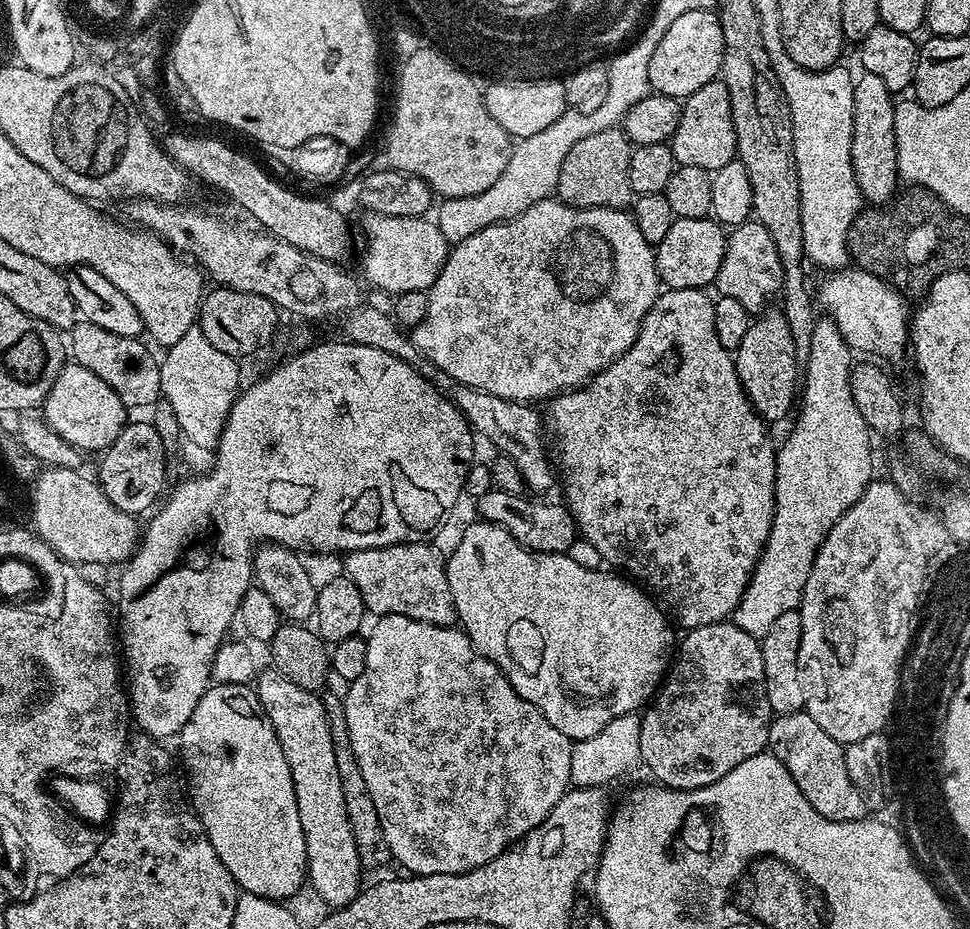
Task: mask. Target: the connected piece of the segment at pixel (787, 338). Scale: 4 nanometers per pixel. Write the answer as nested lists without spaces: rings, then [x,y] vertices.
[[[783,311],[767,312],[757,315],[749,323],[742,342],[734,350],[734,359],[748,401],[765,421],[773,422],[782,419],[788,411],[791,413],[797,403],[798,371],[795,366],[794,338]]]

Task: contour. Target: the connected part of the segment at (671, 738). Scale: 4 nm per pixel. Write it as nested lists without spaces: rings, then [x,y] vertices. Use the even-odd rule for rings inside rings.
[[[730,622],[694,628],[685,636],[688,637],[681,644],[679,641],[678,655],[666,679],[640,717],[642,764],[652,771],[651,779],[663,787],[694,790],[718,782],[718,778],[730,774],[734,766],[759,754],[754,746],[767,747],[768,728],[762,728],[762,722],[756,724],[756,720],[744,718],[738,706],[740,698],[732,698],[732,688],[728,688],[732,684]],[[714,724],[718,724],[718,728],[714,728]],[[726,724],[750,726],[740,734],[738,730],[728,730]],[[750,738],[760,742],[750,744]]]

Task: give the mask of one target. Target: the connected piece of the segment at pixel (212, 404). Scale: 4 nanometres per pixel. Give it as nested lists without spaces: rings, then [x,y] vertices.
[[[198,326],[186,330],[186,334],[182,334],[182,338],[178,338],[178,342],[174,342],[163,355],[164,360],[162,356],[159,361],[160,390],[163,399],[168,399],[172,407],[177,426],[198,446],[215,449],[224,433],[232,404],[242,388],[237,357],[222,354]]]

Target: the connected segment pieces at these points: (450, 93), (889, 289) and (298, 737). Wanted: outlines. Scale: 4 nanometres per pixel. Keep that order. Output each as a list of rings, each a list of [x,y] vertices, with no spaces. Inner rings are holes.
[[[432,48],[409,51],[398,69],[400,85],[396,88],[396,117],[388,132],[388,162],[393,169],[420,178],[437,197],[453,200],[480,194],[506,170],[514,140],[490,118],[479,83],[444,52]]]
[[[855,266],[832,270],[825,276],[828,277],[820,284],[818,304],[828,311],[827,319],[838,326],[849,348],[857,353],[873,352],[881,356],[876,357],[881,361],[906,356],[910,344],[910,312],[904,309],[904,300],[893,285]]]
[[[273,666],[266,667],[264,672],[261,671],[254,681],[256,689],[256,697],[262,702],[262,706],[266,710],[266,714],[270,718],[270,722],[274,726],[274,734],[278,734],[278,746],[282,746],[282,754],[286,754],[286,766],[290,766],[290,778],[294,781],[294,798],[298,802],[298,818],[302,822],[302,834],[306,838],[306,858],[308,859],[308,870],[306,873],[307,883],[312,884],[312,888],[325,900],[329,905],[329,909],[335,910],[345,908],[358,893],[362,890],[360,884],[360,872],[362,873],[362,865],[360,863],[360,855],[358,854],[358,846],[354,842],[354,834],[350,830],[350,818],[346,818],[346,798],[342,798],[342,778],[338,778],[338,762],[334,762],[334,742],[330,738],[330,722],[328,721],[328,710],[325,701],[319,700],[317,693],[310,689],[303,689],[297,683],[290,682],[285,674],[280,674],[278,669]]]

